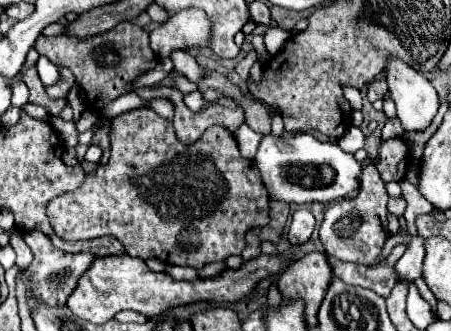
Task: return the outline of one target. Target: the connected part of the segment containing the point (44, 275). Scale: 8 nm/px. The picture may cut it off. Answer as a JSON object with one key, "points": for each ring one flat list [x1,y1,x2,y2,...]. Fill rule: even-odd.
{"points":[[27,231,23,235,23,239,35,255,35,259,29,267,29,271,33,273,33,295,41,303,47,303,47,305,65,305,67,297,77,287,79,277,89,269,89,265,93,263,95,257,91,253,65,253,65,251,53,247,53,243,41,231]]}

